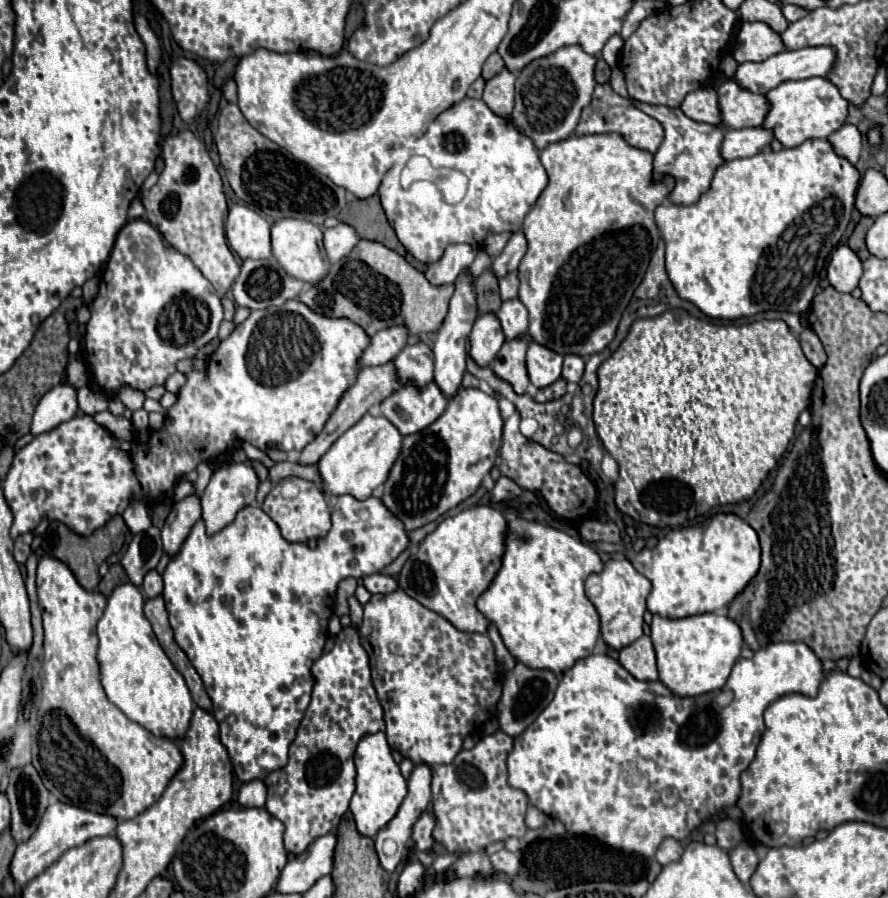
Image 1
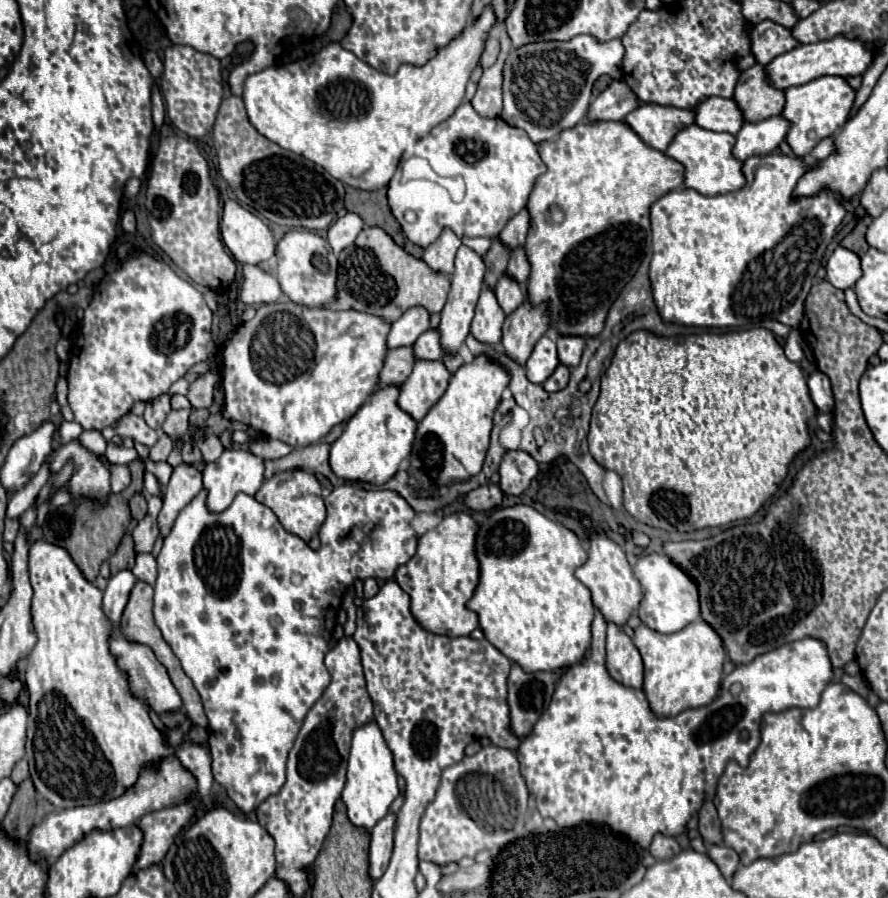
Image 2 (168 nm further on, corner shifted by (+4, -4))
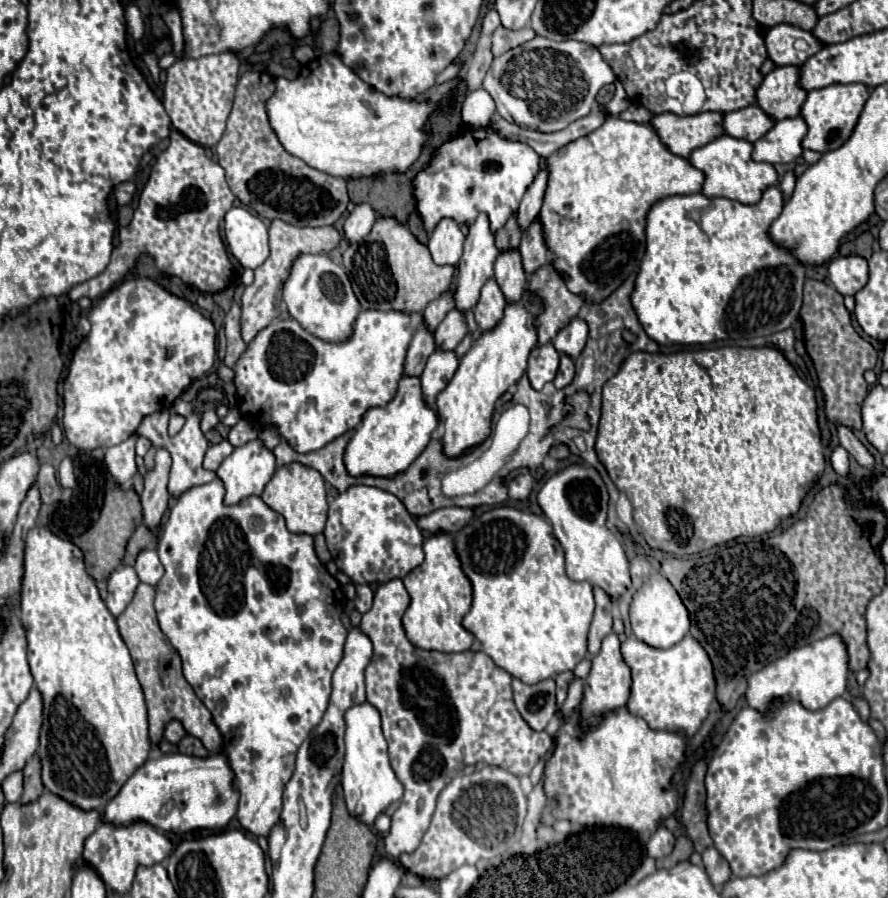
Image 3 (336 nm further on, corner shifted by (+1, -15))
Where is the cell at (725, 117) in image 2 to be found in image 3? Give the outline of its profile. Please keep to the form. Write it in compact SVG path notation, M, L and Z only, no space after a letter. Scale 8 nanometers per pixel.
M756 104L746 106L738 112L728 112L724 116L724 132L748 142L756 142L758 138L762 138L774 124L776 120Z

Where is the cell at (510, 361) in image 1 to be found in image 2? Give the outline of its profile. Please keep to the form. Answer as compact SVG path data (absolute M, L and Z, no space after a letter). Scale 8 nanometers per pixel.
M523 303L517 311L505 317L501 347L503 353L519 365L525 365L535 343L547 333L547 305L531 307Z

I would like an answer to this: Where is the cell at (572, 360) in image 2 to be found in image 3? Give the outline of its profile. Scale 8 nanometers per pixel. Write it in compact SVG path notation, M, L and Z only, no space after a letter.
M572 318L552 340L556 350L562 354L566 352L568 356L578 356L586 344L586 336L588 336L588 326L582 318Z

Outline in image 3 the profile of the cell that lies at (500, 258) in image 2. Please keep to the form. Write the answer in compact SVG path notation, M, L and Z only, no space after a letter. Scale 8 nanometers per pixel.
M516 214L510 216L510 220L496 230L496 246L498 250L506 250L506 248L516 248L520 244L520 226L516 220Z

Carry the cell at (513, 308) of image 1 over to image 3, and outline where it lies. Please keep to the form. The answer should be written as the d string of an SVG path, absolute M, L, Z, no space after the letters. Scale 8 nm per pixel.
M504 250L496 258L494 264L494 278L498 286L502 288L508 302L520 300L524 288L526 288L526 272L522 268L522 256L520 250Z

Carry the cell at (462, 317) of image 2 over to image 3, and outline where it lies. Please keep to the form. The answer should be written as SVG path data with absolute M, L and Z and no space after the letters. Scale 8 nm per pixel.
M482 212L470 224L464 254L460 258L460 272L454 280L456 286L456 308L468 310L478 302L478 292L482 284L494 276L494 260L498 256L494 232L490 230L490 220Z

